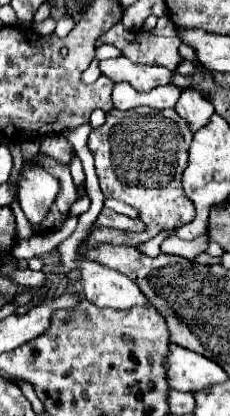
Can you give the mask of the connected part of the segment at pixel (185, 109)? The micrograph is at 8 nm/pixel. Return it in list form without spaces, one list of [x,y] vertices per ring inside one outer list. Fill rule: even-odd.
[[[186,90],[180,96],[174,110],[178,112],[178,116],[182,120],[188,122],[192,132],[198,132],[202,126],[206,126],[210,116],[214,114],[214,106],[210,102],[206,102],[200,92],[194,92],[194,90]]]

